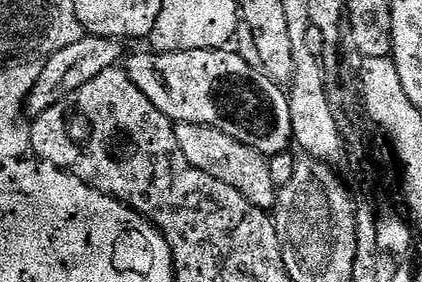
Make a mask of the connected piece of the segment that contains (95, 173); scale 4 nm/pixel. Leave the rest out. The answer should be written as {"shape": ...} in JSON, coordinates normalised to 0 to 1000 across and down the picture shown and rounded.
{"shape":[[[275,234],[230,262],[220,291],[201,291],[201,305],[178,326],[187,411],[206,411],[206,440],[225,454],[225,482],[216,482],[216,525],[225,525],[225,539],[206,539],[206,567],[187,567],[178,596],[187,596],[197,624],[216,624],[216,638],[225,638],[225,677],[256,702],[282,684],[282,610],[273,610],[273,567],[263,567],[263,539],[273,539],[273,468],[310,468],[310,440],[348,440],[348,426],[358,426],[355,362],[308,266],[287,245]]]}

